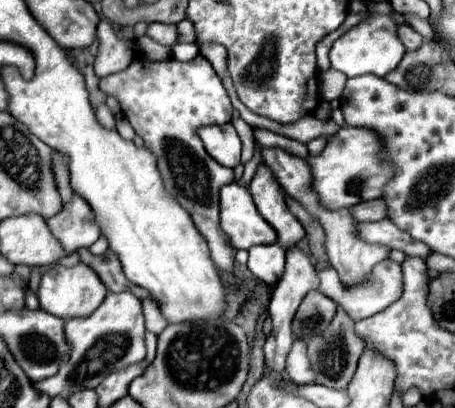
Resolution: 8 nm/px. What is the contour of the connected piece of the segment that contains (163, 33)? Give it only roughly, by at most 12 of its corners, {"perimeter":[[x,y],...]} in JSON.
{"perimeter":[[154,22],[146,34],[158,44],[176,44],[176,26]]}

